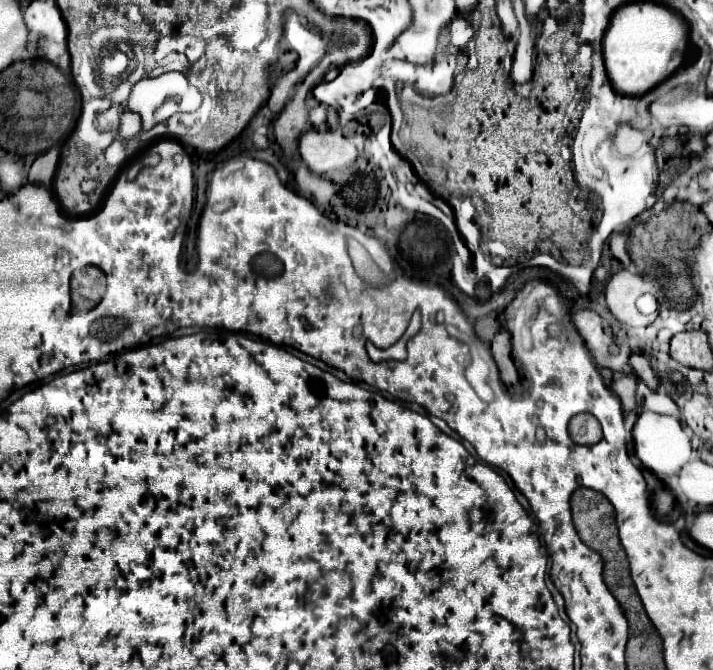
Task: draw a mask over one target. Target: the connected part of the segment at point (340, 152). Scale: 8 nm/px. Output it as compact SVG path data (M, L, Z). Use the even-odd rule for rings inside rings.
M336 130L304 132L298 140L298 150L304 164L316 174L350 166L358 156L356 146Z

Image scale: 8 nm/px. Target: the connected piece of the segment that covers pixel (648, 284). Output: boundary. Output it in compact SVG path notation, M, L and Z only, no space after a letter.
M620 270L610 278L606 286L606 304L616 320L628 326L648 326L652 322L652 316L644 316L636 308L636 300L646 292L658 292L654 280L632 274L628 270Z

